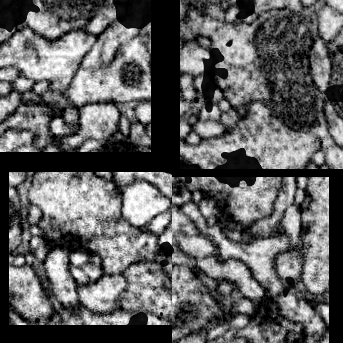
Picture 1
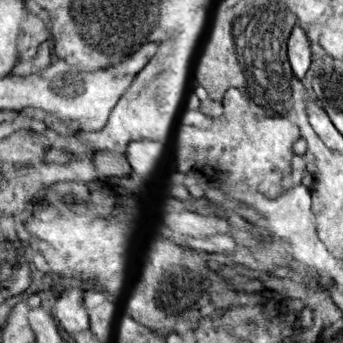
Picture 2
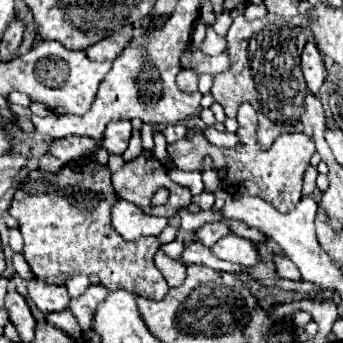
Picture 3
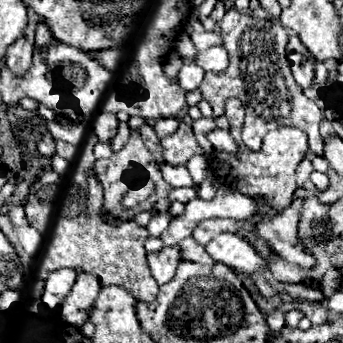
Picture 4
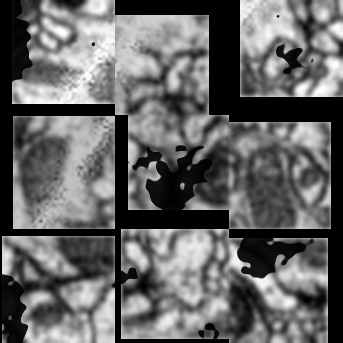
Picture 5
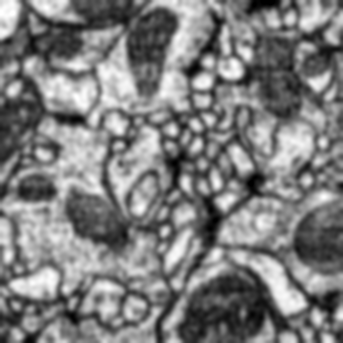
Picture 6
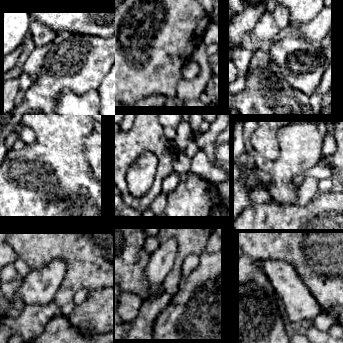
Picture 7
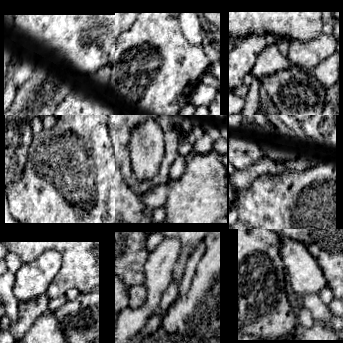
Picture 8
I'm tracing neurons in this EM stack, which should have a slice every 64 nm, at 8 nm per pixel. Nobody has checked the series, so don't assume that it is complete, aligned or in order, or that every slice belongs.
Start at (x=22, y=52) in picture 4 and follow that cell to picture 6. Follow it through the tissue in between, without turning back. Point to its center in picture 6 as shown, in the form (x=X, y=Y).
(x=9, y=71)

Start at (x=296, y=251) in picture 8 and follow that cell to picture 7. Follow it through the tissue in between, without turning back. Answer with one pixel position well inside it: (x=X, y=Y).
(x=299, y=301)

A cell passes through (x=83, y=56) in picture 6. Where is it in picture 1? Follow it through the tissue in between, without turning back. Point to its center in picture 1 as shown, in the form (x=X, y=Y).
(x=106, y=18)

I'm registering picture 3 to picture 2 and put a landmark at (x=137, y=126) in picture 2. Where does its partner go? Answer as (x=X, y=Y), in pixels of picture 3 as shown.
(x=118, y=109)

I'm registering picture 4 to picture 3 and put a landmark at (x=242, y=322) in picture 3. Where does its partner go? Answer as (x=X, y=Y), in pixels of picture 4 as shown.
(x=232, y=319)

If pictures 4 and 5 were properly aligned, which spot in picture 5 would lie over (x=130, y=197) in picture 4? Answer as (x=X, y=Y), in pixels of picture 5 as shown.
(x=277, y=62)

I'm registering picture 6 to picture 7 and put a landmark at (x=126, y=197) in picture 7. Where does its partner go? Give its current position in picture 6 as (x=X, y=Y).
(x=127, y=210)

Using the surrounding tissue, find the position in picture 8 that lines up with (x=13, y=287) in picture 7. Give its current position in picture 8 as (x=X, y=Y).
(x=3, y=285)

